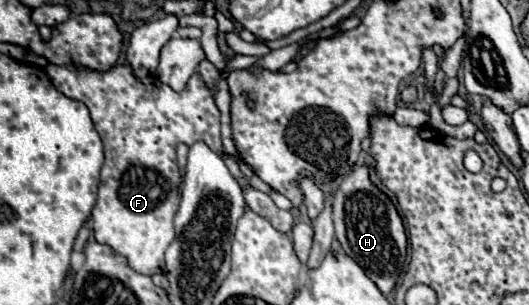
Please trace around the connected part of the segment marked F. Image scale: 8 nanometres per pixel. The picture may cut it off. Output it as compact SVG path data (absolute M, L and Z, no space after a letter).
M46 66L48 76L52 78L54 86L66 94L68 98L80 100L88 106L96 132L104 142L104 166L100 174L98 186L98 200L92 210L92 228L94 238L100 244L110 246L116 254L124 256L128 266L138 274L152 276L164 270L164 250L174 240L174 214L180 204L180 172L176 166L176 146L194 142L206 142L218 156L232 158L238 162L236 156L222 152L220 140L220 110L214 104L212 92L204 84L200 74L194 74L182 92L174 92L166 84L142 82L138 80L130 66L114 66L112 70L98 72L98 70L84 70L84 66Z

